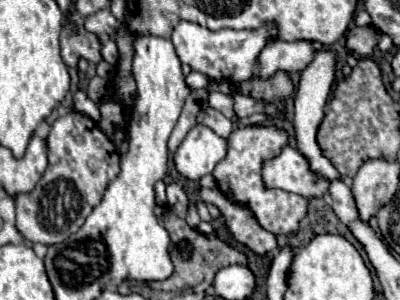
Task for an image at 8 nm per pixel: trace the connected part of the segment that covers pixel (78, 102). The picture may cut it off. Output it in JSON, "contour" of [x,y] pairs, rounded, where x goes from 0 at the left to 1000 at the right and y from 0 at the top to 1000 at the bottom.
{"contour":[[[195,293],[185,307],[185,367],[200,373],[200,380],[210,380],[210,387],[220,387],[220,393],[230,393],[230,400],[245,400],[250,393],[245,353],[220,327],[215,300],[205,300],[205,293]]]}

